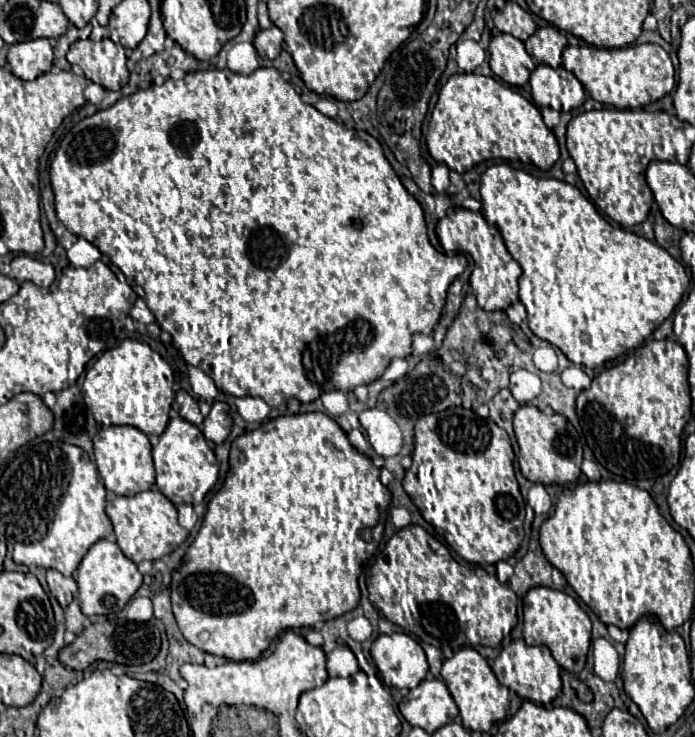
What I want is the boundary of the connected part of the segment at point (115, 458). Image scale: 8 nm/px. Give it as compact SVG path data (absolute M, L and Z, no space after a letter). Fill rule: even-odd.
M108 426L108 428L102 428L94 436L94 458L96 458L98 472L104 480L104 486L108 490L112 490L116 496L134 496L134 494L140 494L144 490L150 490L154 486L154 464L152 464L150 450L152 450L152 446L148 442L148 436L142 434L134 426Z

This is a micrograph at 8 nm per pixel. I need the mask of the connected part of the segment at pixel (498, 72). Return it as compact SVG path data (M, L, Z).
M496 34L490 42L490 68L494 76L510 86L524 86L536 64L526 52L524 42L510 34Z

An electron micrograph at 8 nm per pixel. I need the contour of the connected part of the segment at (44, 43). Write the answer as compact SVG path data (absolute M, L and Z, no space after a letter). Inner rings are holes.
M46 38L12 44L8 50L8 64L18 78L34 80L52 70L52 46Z

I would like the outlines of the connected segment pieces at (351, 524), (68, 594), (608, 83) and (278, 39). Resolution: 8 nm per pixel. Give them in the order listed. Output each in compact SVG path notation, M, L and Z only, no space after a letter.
M310 412L310 414L292 414L292 416L278 416L262 424L260 428L238 436L230 448L230 470L218 494L208 502L208 512L204 516L202 528L196 534L194 542L190 544L182 566L172 574L172 610L180 632L194 644L208 654L222 656L226 660L256 660L268 644L282 632L290 628L318 628L324 622L342 616L358 606L360 588L358 588L358 574L362 564L372 558L376 552L376 538L372 538L372 530L380 524L380 510L390 506L390 492L380 482L380 470L372 464L372 460L360 454L346 438L346 432L324 412Z
M47 569L46 580L50 593L62 608L66 608L78 596L77 583L73 577L62 576L57 570Z
M632 44L624 48L568 46L562 52L564 68L586 88L590 98L614 108L642 108L664 98L676 86L668 52L658 44Z
M276 26L256 32L254 46L262 58L270 58L270 60L276 58L282 52L282 44L284 44L284 34Z

